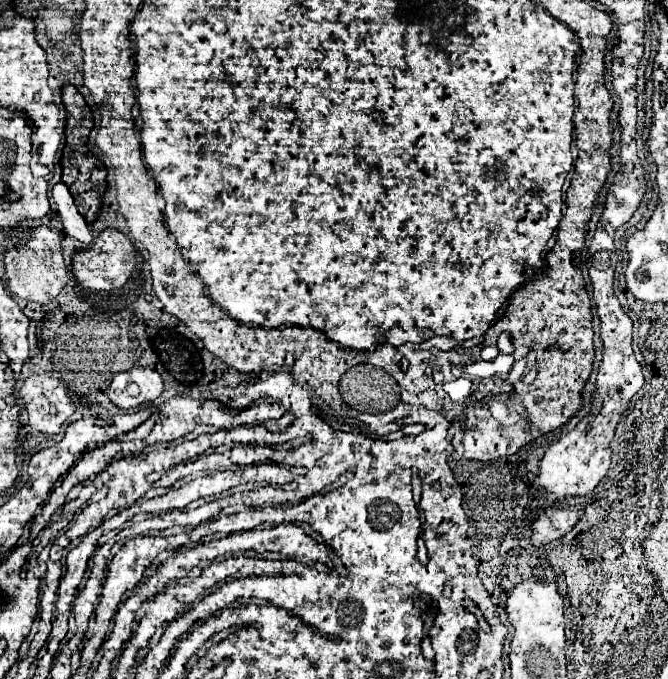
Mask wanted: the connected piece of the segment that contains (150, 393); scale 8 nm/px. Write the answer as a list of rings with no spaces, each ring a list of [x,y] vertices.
[[[134,367],[132,371],[118,373],[108,389],[110,401],[120,409],[136,409],[152,403],[164,391],[164,381],[154,369]]]

